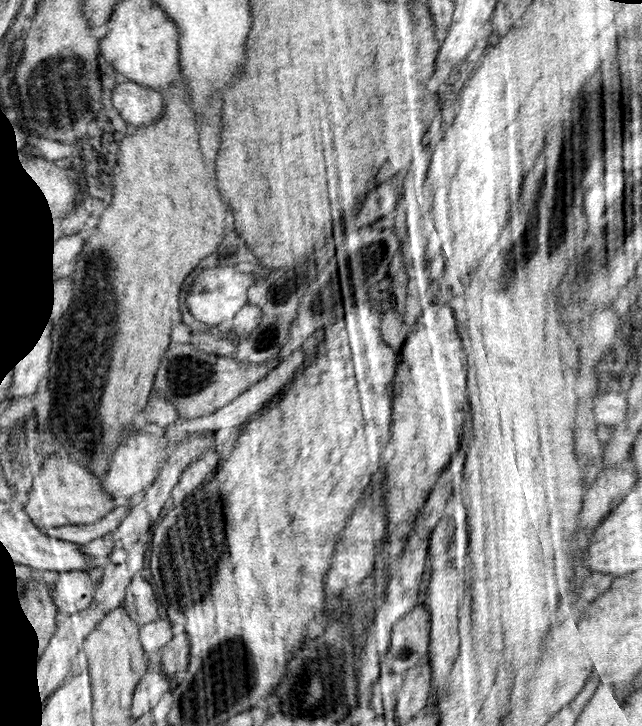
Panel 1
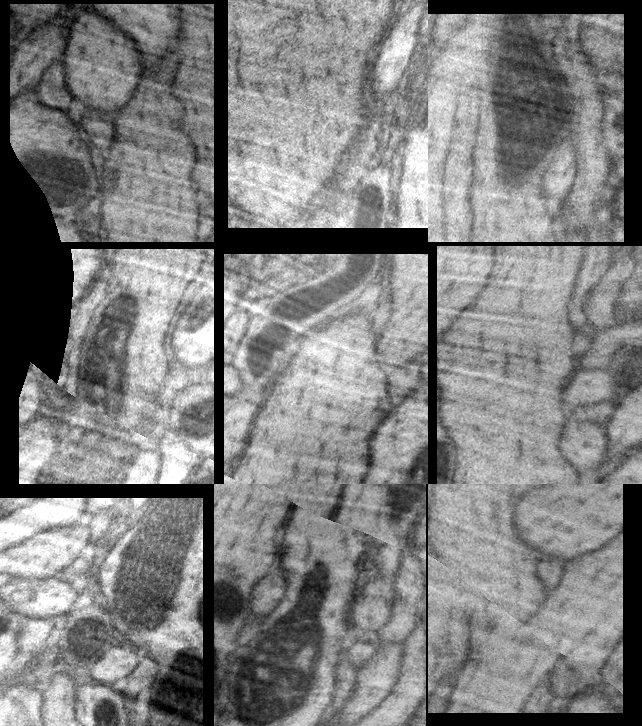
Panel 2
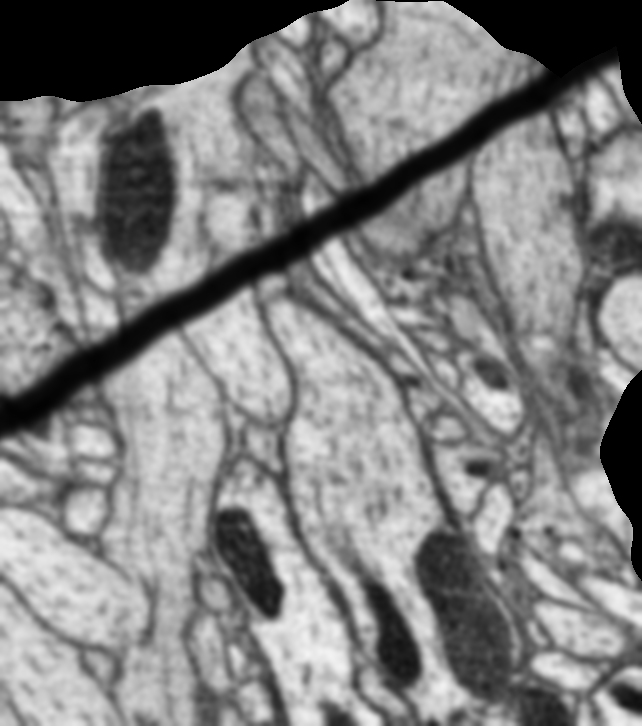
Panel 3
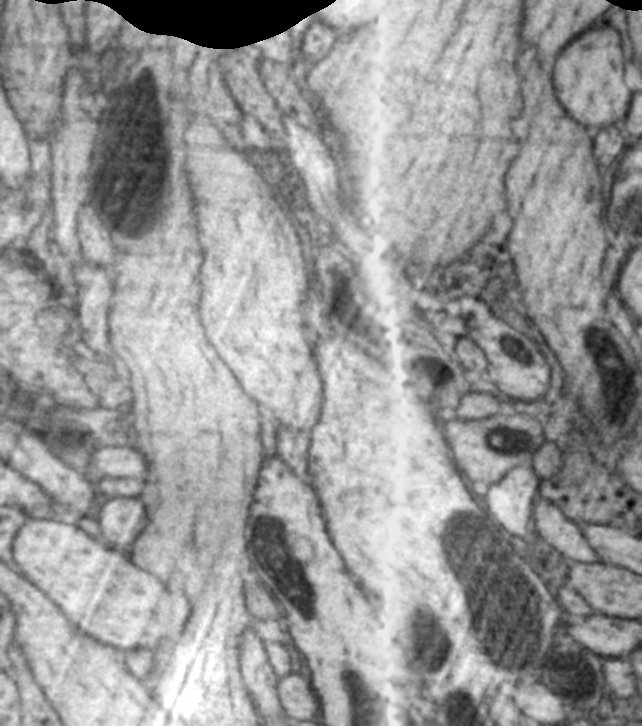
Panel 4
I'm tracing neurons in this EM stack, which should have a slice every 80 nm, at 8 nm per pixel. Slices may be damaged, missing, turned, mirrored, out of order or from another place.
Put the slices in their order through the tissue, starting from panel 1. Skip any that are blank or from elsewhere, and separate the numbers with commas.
1, 2, 4, 3

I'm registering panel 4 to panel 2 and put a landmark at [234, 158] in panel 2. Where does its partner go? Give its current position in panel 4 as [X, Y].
[469, 211]

